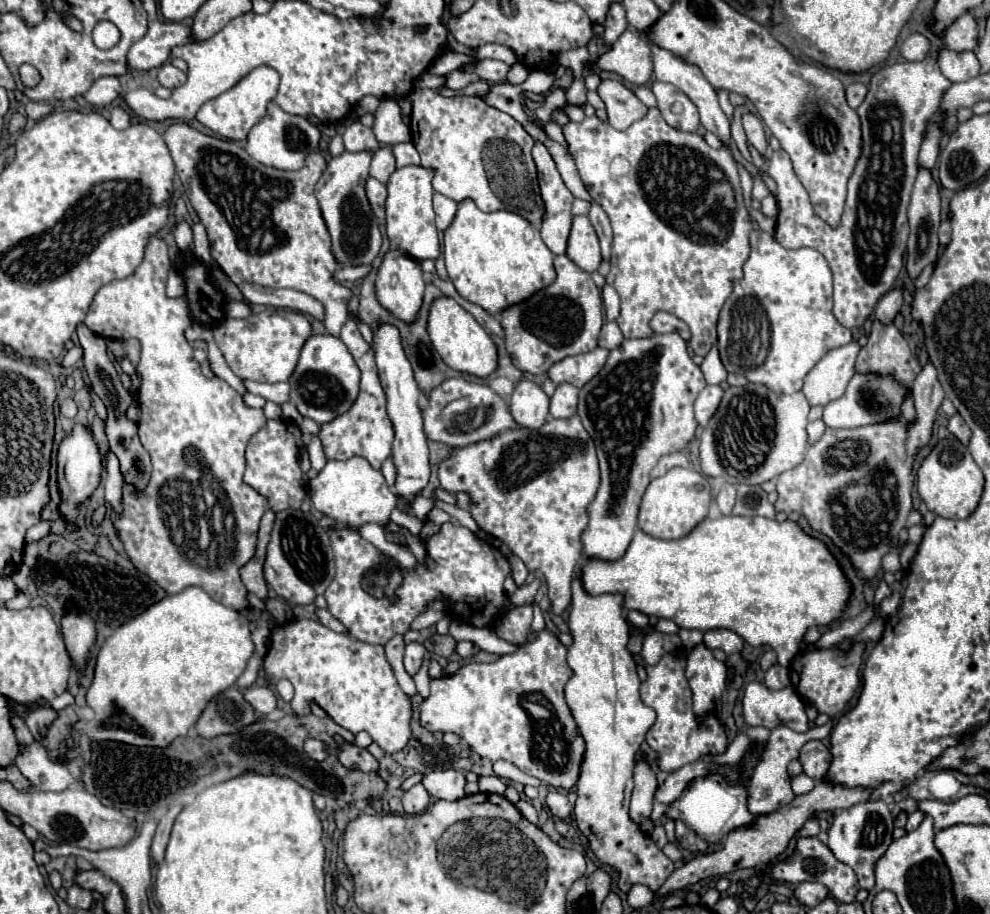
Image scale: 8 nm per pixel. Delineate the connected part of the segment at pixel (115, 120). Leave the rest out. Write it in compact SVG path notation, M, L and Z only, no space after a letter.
M115 107L113 111L111 111L111 125L115 127L115 129L125 129L125 127L129 127L129 123L131 123L131 115L125 111L125 109L121 109L121 107Z

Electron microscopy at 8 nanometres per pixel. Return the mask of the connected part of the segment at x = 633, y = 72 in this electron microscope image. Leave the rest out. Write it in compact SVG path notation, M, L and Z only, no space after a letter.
M625 31L617 43L593 63L599 71L611 71L619 77L635 83L645 85L653 75L653 55L651 47L645 37L639 37L633 31Z

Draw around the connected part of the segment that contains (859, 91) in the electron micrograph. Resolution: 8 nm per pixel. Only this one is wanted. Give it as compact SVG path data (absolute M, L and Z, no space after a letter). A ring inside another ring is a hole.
M851 83L851 85L847 85L847 103L853 107L853 109L857 109L857 105L861 105L861 101L865 99L865 95L867 95L867 87L863 85L863 83Z

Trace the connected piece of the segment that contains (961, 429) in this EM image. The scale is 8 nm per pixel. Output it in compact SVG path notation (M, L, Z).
M957 413L957 415L953 415L951 419L949 419L949 425L947 425L947 429L963 443L963 445L967 445L969 443L969 439L971 439L971 429L965 425L965 421L963 421L963 417Z

